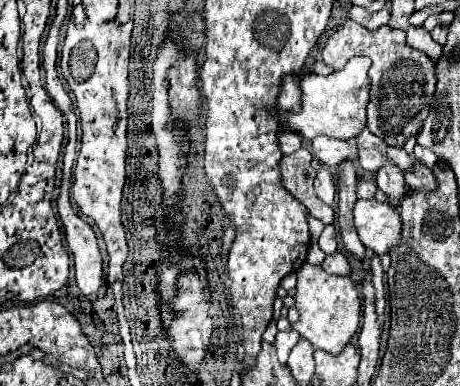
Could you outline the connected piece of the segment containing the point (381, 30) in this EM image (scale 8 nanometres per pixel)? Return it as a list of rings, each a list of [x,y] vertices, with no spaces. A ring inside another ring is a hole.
[[[346,21],[340,25],[326,41],[322,49],[322,61],[332,67],[333,70],[340,70],[346,65],[348,59],[366,55],[372,59],[370,67],[370,103],[368,103],[368,129],[384,139],[390,147],[404,147],[408,137],[418,135],[426,115],[426,105],[416,105],[414,101],[418,97],[430,97],[436,91],[436,61],[430,59],[422,51],[410,49],[406,43],[406,33],[390,27],[378,27],[374,31],[362,29],[354,21]]]

